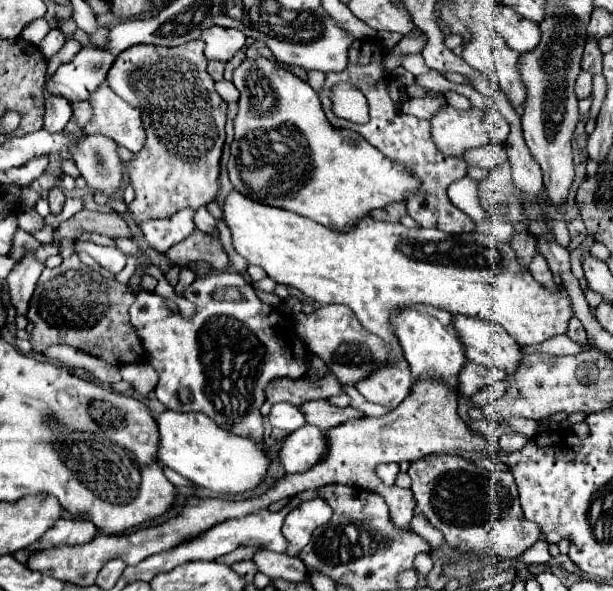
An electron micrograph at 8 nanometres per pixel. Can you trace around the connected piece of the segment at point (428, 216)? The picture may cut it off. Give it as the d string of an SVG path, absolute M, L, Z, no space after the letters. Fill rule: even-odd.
M377 39L353 41L351 47L349 47L349 65L339 73L327 73L325 87L319 93L319 97L321 97L321 105L323 105L323 111L325 111L327 119L329 119L329 123L333 127L343 127L343 129L351 129L355 133L361 133L385 157L405 163L405 167L421 179L423 185L421 185L419 193L413 195L411 199L407 199L407 213L417 221L419 227L435 227L435 229L441 229L445 233L469 233L469 231L475 231L475 223L461 209L453 207L453 203L447 197L447 187L453 181L467 175L467 163L463 159L445 157L443 153L439 153L439 149L431 143L431 133L429 133L429 121L427 119L417 119L413 115L401 113L393 105L393 101L389 99L387 81L385 81L385 79L391 79L391 75L383 67L381 53L383 53L383 49L381 49ZM339 81L353 83L357 89L363 91L363 95L367 97L367 103L369 103L369 117L371 117L369 123L357 125L357 123L339 119L339 117L335 117L331 113L329 91Z

